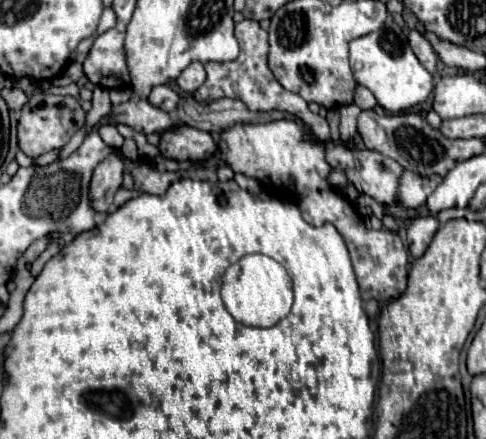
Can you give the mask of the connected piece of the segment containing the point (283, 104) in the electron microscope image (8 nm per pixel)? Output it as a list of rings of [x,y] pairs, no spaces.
[[[243,20],[235,24],[235,38],[239,42],[239,56],[233,62],[227,64],[215,64],[215,62],[207,62],[205,64],[205,72],[207,72],[207,80],[203,82],[203,86],[193,94],[195,100],[219,100],[223,96],[231,96],[237,100],[243,100],[243,104],[249,110],[255,112],[269,112],[269,110],[283,110],[283,112],[291,112],[295,116],[299,116],[313,132],[319,140],[329,142],[329,124],[323,116],[313,114],[307,106],[307,102],[299,96],[293,94],[289,90],[285,90],[273,76],[273,72],[267,66],[267,52],[269,52],[269,44],[267,44],[267,32],[259,26],[259,22],[255,20]]]

